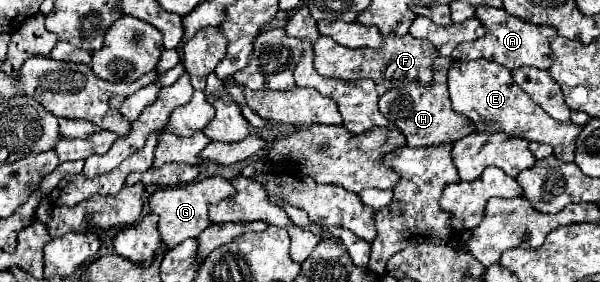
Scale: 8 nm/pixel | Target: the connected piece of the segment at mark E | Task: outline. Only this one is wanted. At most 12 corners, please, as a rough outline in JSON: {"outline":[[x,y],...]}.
{"outline":[[454,62],[454,112],[478,132],[544,142],[566,164],[582,126],[556,122],[508,68]]}

